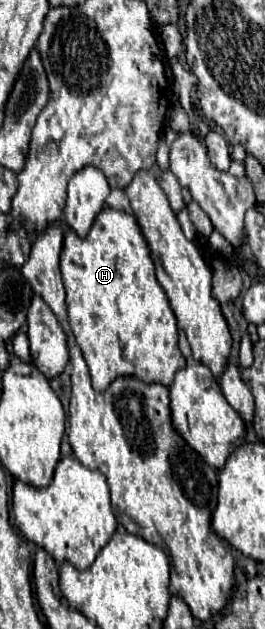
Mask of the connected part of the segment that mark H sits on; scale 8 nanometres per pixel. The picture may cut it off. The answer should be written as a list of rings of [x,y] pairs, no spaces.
[[[104,208],[96,216],[86,238],[78,238],[74,230],[66,230],[64,248],[60,256],[60,270],[66,288],[70,330],[90,368],[92,386],[96,388],[96,392],[104,392],[104,388],[108,388],[108,384],[116,376],[136,376],[146,384],[172,384],[174,374],[186,366],[186,358],[178,348],[176,316],[170,308],[166,292],[156,280],[150,248],[138,226],[138,220],[132,214]]]

